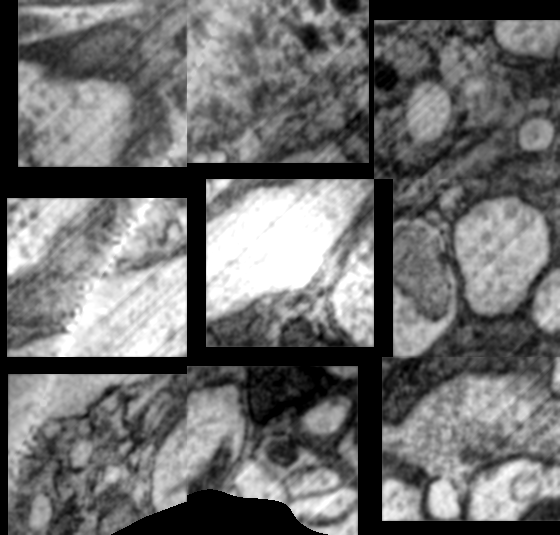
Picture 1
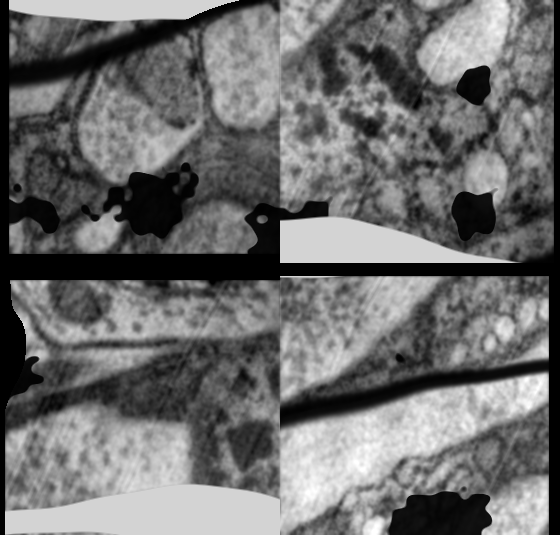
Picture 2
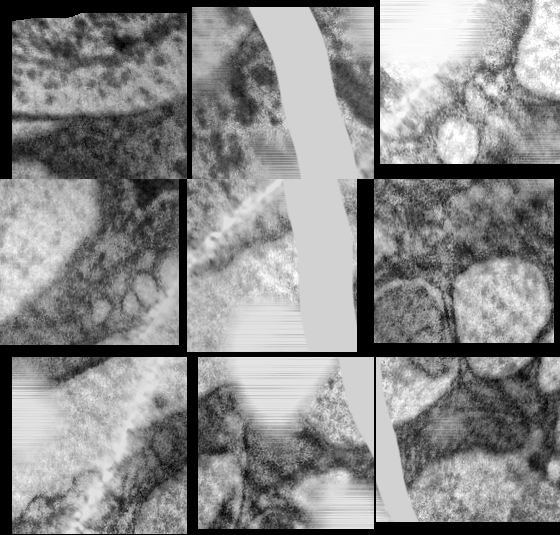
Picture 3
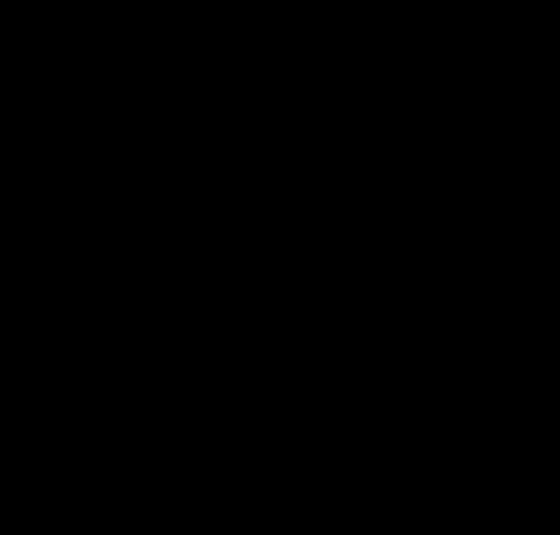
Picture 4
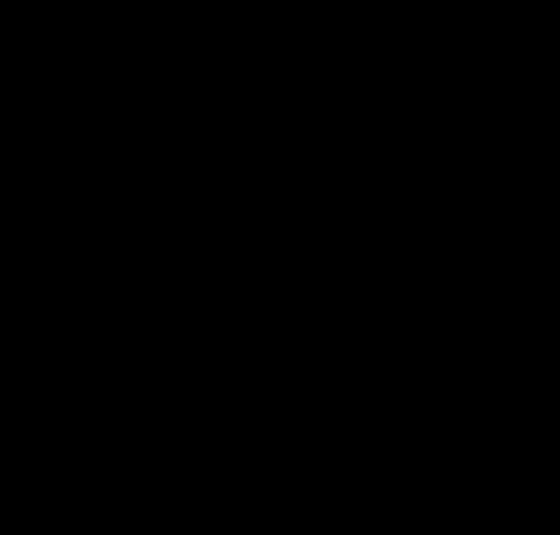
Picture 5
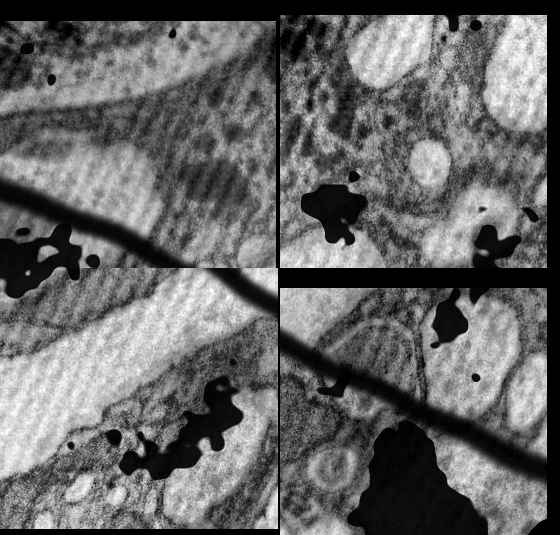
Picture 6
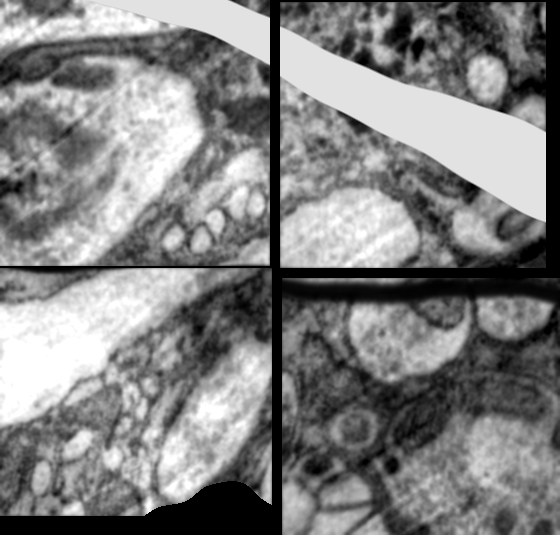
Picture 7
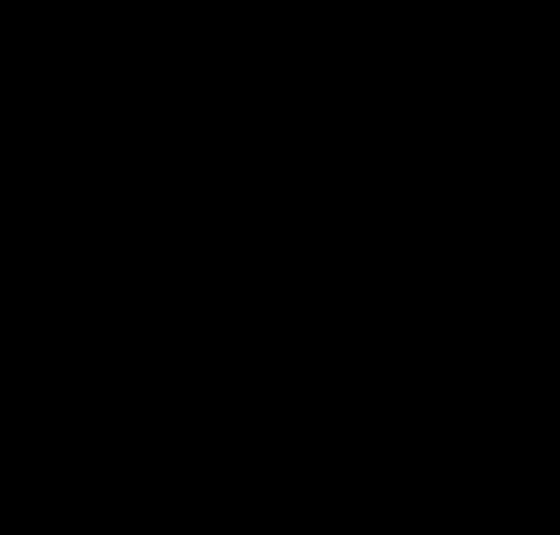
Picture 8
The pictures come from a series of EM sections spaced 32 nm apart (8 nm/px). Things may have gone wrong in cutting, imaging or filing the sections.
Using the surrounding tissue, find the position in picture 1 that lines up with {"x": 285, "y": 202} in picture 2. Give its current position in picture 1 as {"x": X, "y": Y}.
{"x": 227, "y": 110}

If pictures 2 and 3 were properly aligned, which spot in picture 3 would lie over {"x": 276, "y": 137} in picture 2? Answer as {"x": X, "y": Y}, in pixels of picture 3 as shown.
{"x": 531, "y": 376}

